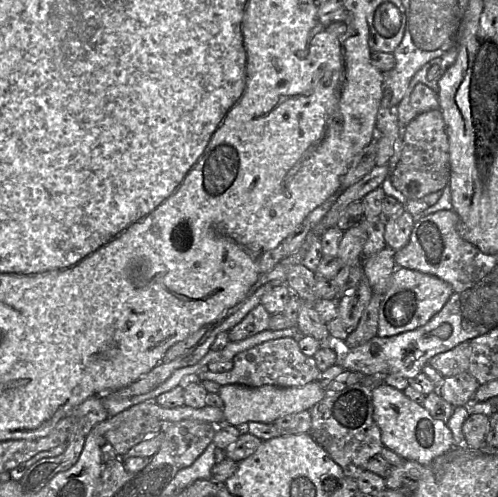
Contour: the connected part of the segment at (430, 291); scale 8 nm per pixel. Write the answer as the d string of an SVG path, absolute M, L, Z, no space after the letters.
M396 267L380 303L377 336L394 336L423 326L443 308L452 294L451 285L436 276Z

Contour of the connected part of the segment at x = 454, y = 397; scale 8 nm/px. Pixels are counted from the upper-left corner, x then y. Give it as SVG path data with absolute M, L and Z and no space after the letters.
M468 372L445 377L438 388L441 397L454 407L465 406L474 401L474 395L480 384Z

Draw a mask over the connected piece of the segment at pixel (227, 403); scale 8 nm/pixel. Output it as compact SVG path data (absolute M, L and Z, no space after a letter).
M316 381L298 387L278 387L265 385L248 387L242 385L223 385L218 395L224 402L224 422L238 428L243 428L249 422L273 423L276 419L311 408L318 403L327 391Z

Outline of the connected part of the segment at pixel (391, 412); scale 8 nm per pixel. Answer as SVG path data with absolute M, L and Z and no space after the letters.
M382 383L373 389L372 396L373 419L381 431L383 446L404 460L414 460L427 466L454 446L453 434L447 424L433 418L421 404L409 399L403 391Z

